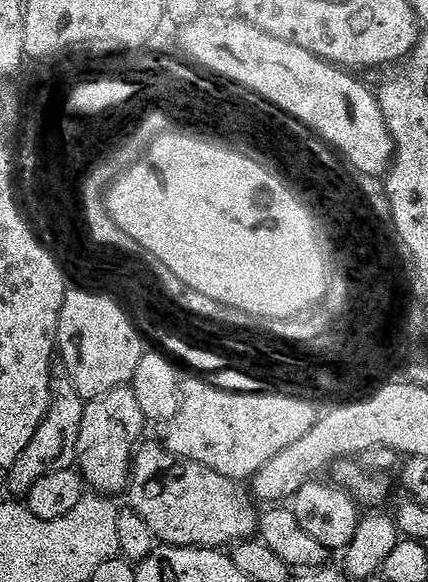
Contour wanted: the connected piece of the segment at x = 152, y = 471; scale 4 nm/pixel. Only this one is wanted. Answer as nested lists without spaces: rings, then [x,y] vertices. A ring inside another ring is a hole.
[[[145,441],[132,459],[132,481],[126,498],[146,520],[150,532],[165,546],[220,550],[255,539],[261,515],[243,485],[197,462],[185,462],[163,445]],[[249,498],[249,499],[248,499]],[[225,546],[225,547],[224,547]]]

